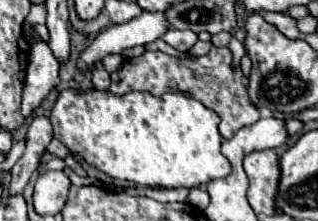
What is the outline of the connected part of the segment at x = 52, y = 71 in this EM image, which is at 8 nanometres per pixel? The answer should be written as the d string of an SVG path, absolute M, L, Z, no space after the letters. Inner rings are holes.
M34 25L26 29L26 39L32 47L30 61L26 69L26 83L24 83L24 95L22 95L22 115L30 117L36 107L48 97L48 93L60 83L60 61L44 43Z

